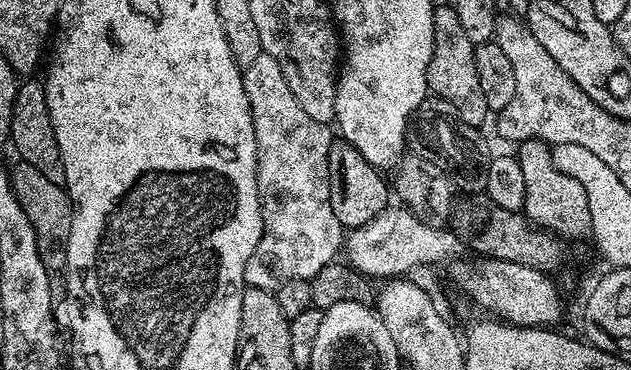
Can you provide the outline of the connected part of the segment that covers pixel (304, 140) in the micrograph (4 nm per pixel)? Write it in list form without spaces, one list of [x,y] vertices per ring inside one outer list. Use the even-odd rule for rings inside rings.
[[[264,53],[260,57],[256,57],[256,61],[252,61],[252,65],[248,65],[243,70],[242,80],[244,81],[244,93],[248,93],[248,105],[252,109],[252,129],[256,133],[256,181],[258,182],[258,200],[262,206],[262,236],[244,269],[244,277],[247,287],[277,292],[278,288],[283,287],[288,281],[297,279],[309,281],[312,277],[316,277],[316,273],[320,273],[320,269],[324,269],[324,265],[335,262],[339,258],[344,247],[344,229],[340,225],[340,221],[336,221],[336,213],[332,213],[332,201],[330,200],[328,153],[332,142],[331,128],[320,121],[312,121],[312,117],[308,117],[308,113],[304,113],[304,109],[300,109],[300,101],[296,101],[296,97],[292,97],[292,89],[288,89],[288,81],[284,81],[284,73],[281,71],[280,65],[276,65],[276,61],[271,55]]]

